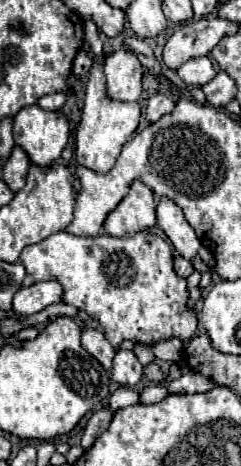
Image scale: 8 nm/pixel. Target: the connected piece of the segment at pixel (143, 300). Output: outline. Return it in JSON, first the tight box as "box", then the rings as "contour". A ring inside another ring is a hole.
{"box":[21,230,197,346],"contour":[[[145,230],[125,238],[85,238],[57,232],[39,244],[27,246],[21,252],[21,264],[27,272],[23,286],[57,278],[63,286],[63,302],[99,320],[105,338],[113,346],[123,340],[145,346],[169,338],[187,342],[195,336],[197,314],[195,308],[187,306],[187,278],[175,272],[173,250],[157,234]]]}

